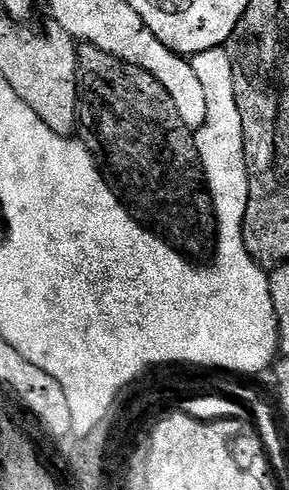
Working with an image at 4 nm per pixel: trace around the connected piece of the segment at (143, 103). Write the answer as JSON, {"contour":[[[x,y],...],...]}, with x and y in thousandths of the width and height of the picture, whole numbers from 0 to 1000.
{"contour":[[[273,92],[266,263],[280,288],[294,290],[339,333],[353,361],[488,459],[578,494],[612,498],[644,522],[685,522],[671,518],[699,518],[744,500],[740,402],[727,398],[671,273],[661,259],[623,245],[623,229],[609,229],[609,212],[595,212],[595,196],[581,196],[567,171],[554,171],[540,155],[498,147],[481,135],[419,127],[346,98]]]}

